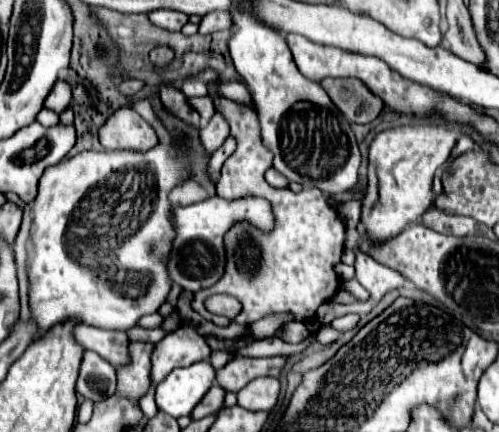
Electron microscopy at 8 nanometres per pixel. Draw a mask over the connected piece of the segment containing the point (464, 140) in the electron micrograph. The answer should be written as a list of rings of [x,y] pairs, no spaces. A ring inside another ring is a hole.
[[[462,134],[456,142],[456,146],[453,149],[453,155],[451,154],[450,160],[460,155],[460,152],[466,152],[466,150],[472,150],[474,148],[474,140],[471,136]]]

